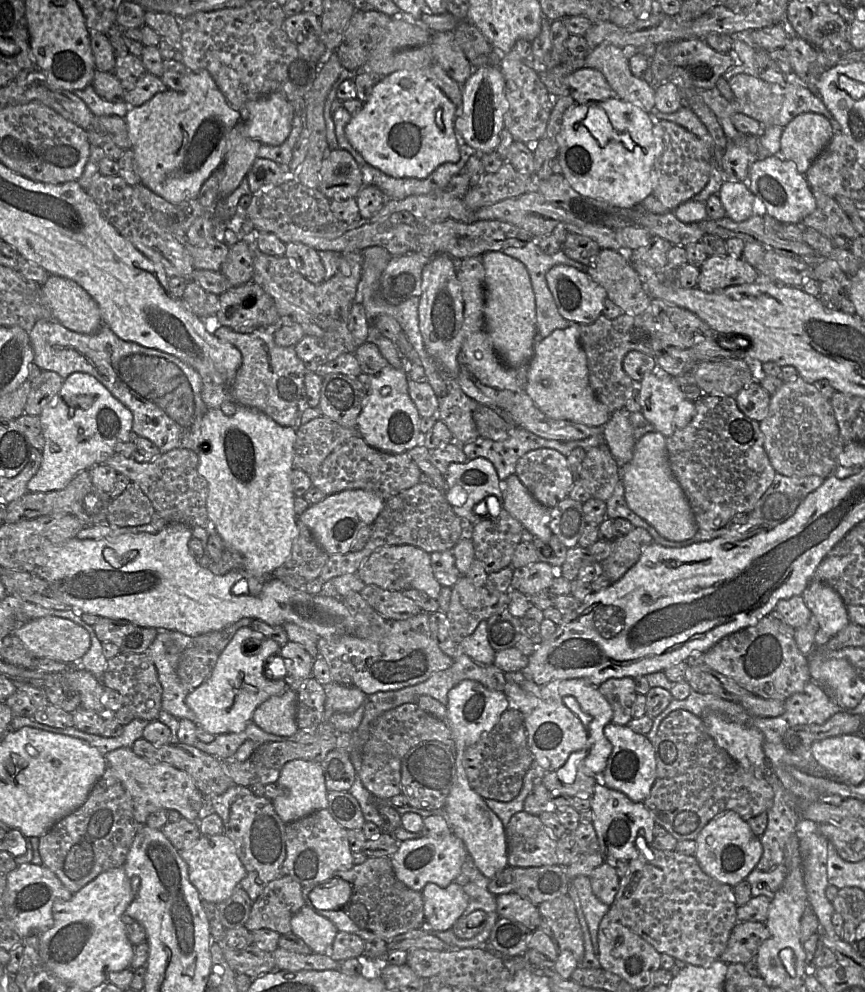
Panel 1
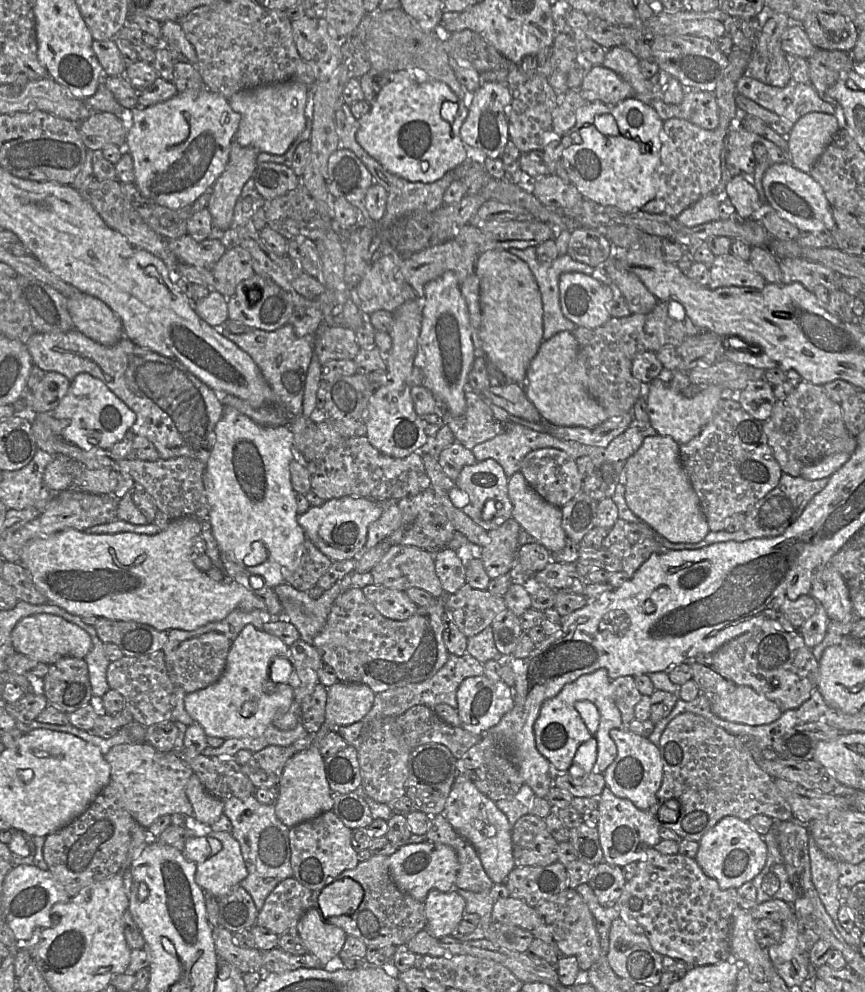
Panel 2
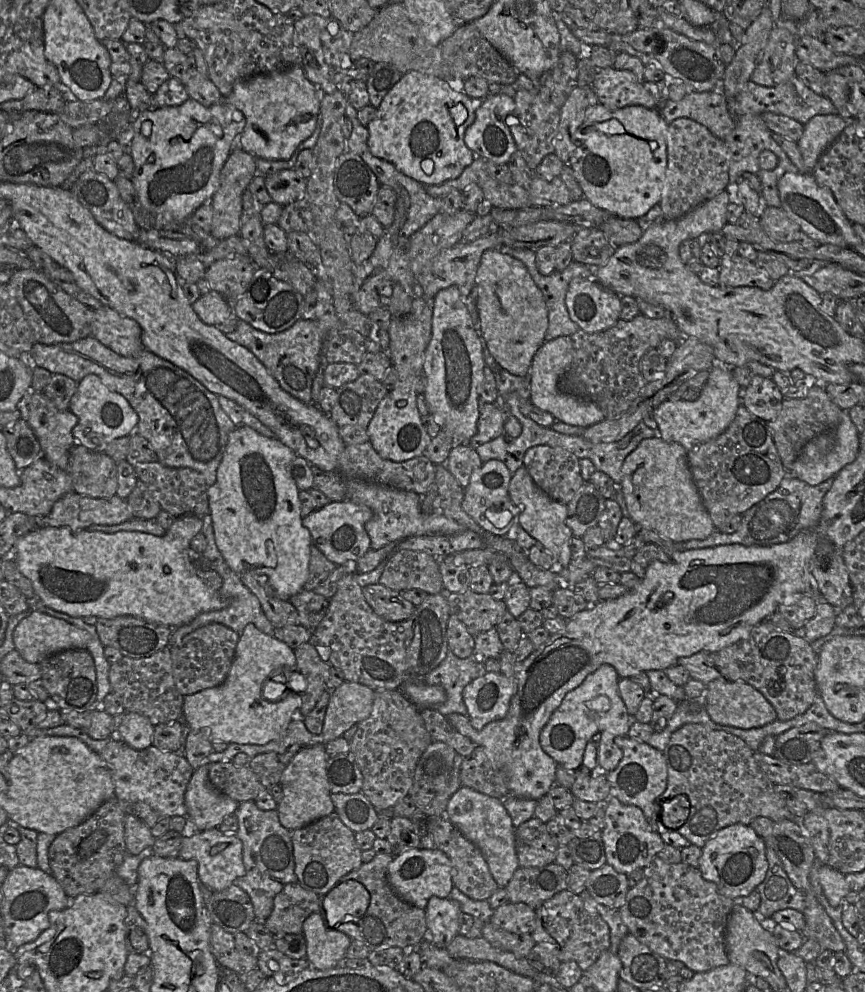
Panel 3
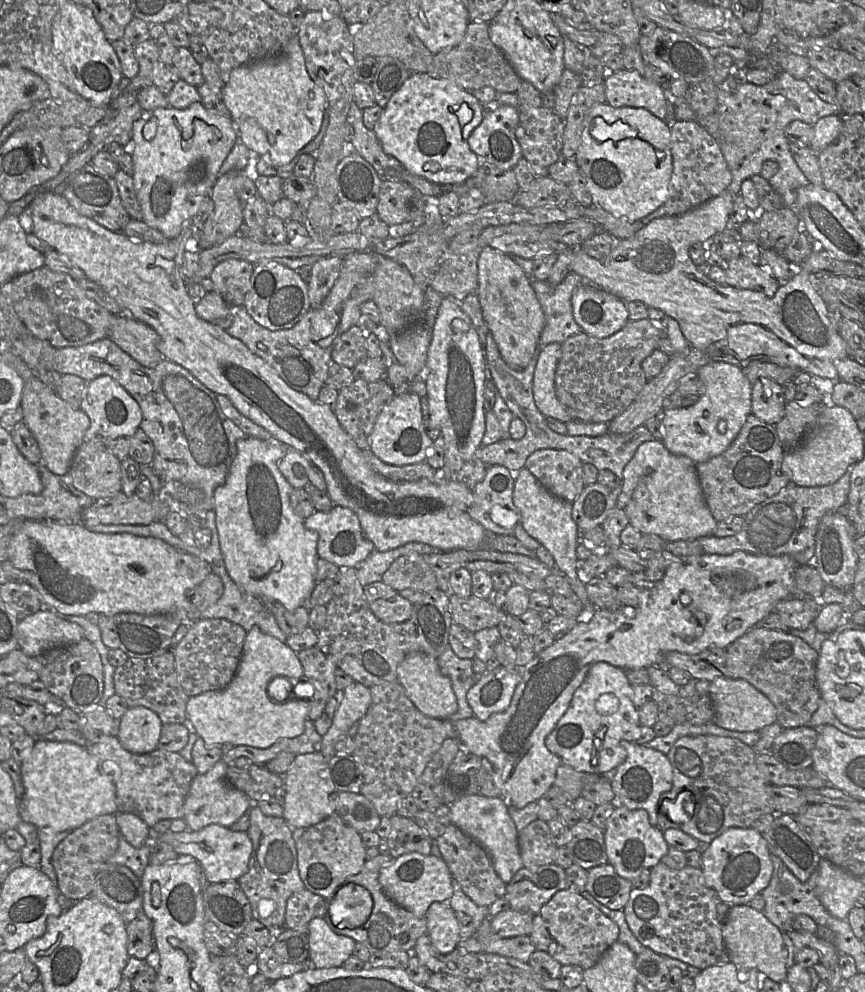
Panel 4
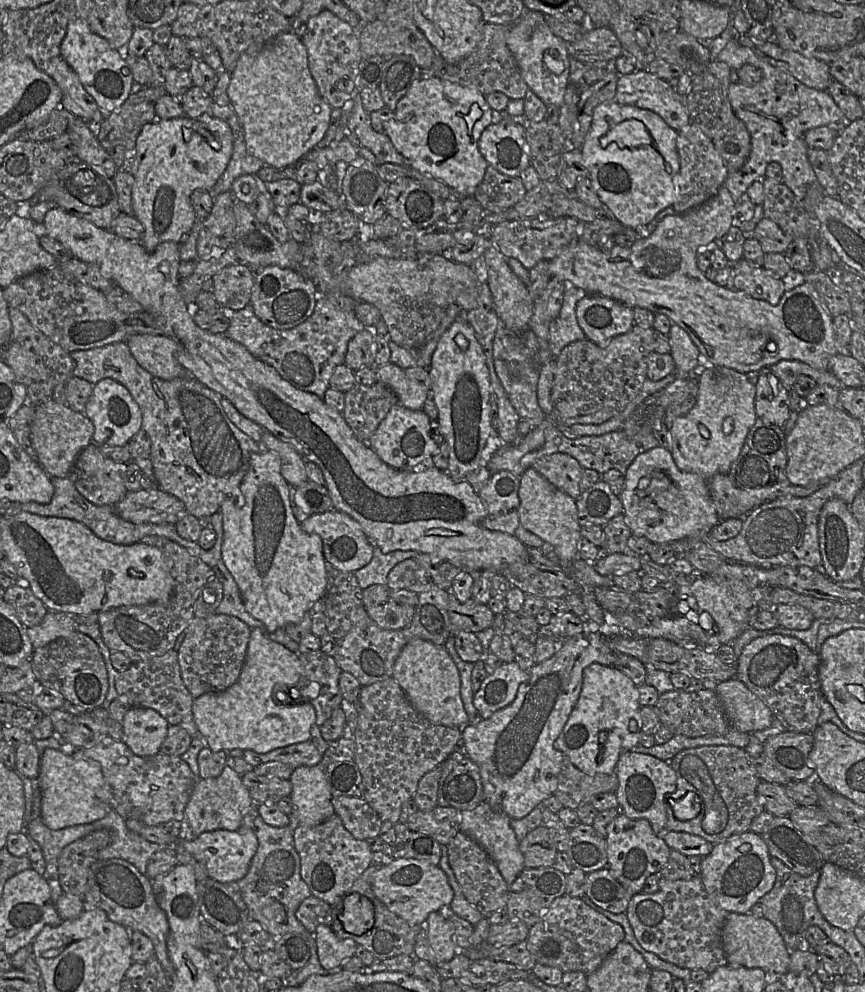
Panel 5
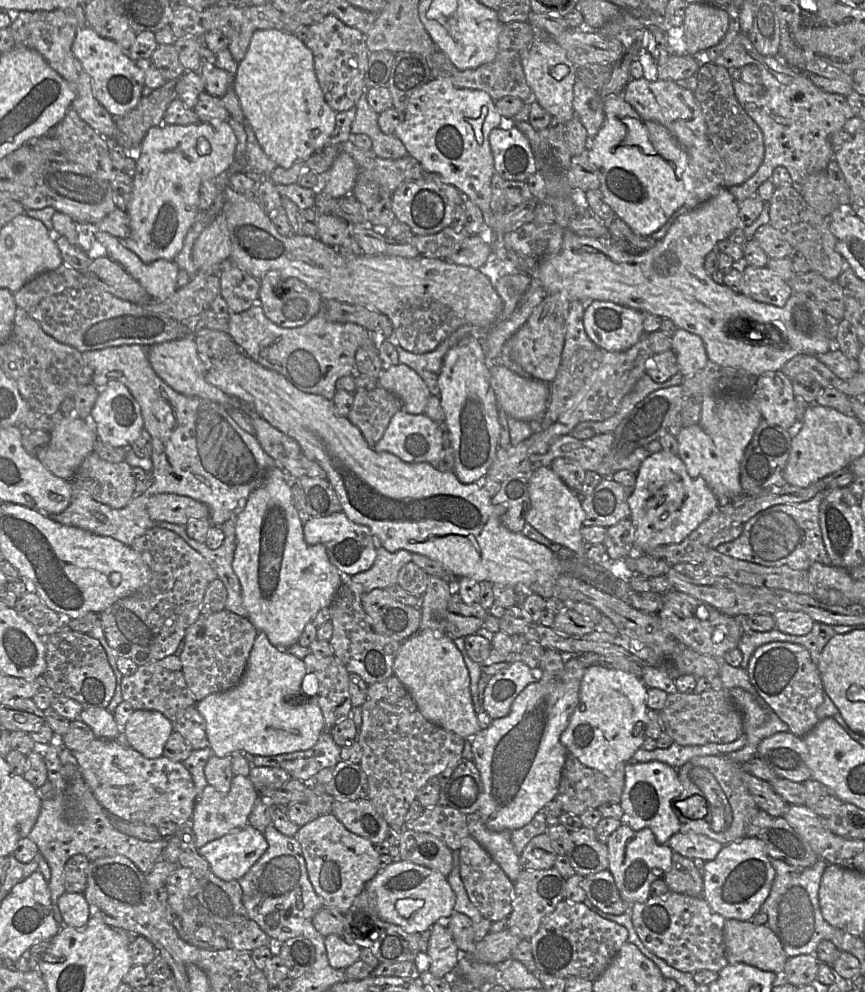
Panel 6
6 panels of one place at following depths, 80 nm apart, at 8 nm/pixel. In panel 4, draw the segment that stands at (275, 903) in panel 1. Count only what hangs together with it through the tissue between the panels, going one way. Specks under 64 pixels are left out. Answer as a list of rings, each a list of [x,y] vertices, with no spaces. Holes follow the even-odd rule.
[[[306,888],[293,893],[286,904],[285,929],[308,934],[309,922],[327,914],[327,900]]]

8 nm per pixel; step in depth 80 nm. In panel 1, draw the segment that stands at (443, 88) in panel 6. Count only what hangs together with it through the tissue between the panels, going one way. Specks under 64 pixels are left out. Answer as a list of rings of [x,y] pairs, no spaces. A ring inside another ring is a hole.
[[[399,70],[377,80],[361,111],[345,127],[350,144],[371,166],[394,178],[425,179],[444,163],[460,160],[455,136],[457,107],[432,81],[420,72]]]

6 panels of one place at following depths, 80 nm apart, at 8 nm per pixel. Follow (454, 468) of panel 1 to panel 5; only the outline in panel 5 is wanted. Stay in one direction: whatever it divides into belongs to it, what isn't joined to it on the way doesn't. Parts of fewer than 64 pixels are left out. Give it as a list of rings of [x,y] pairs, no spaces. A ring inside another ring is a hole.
[[[509,471],[495,472],[478,493],[486,507],[482,525],[488,530],[514,535],[520,525],[520,477]]]

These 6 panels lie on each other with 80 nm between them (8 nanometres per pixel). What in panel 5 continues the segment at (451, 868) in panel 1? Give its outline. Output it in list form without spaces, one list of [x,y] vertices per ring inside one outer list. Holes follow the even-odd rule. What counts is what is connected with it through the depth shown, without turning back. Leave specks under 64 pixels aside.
[[[397,858],[380,867],[374,875],[372,890],[391,912],[417,926],[424,926],[431,912],[446,910],[454,897],[448,878],[439,865],[413,858]]]

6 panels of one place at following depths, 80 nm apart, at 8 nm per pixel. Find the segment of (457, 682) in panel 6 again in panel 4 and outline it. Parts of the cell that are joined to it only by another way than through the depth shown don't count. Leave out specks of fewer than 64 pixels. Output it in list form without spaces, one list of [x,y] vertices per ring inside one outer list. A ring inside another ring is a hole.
[[[421,652],[408,654],[397,667],[397,681],[414,706],[428,717],[450,720],[458,710],[451,681],[440,671],[436,658]]]

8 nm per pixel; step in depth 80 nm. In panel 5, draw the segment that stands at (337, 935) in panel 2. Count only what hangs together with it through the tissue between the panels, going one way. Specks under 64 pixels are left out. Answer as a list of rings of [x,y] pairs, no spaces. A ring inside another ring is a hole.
[[[328,925],[317,926],[314,938],[319,962],[326,970],[342,969],[342,965],[355,955],[357,943],[339,938]]]

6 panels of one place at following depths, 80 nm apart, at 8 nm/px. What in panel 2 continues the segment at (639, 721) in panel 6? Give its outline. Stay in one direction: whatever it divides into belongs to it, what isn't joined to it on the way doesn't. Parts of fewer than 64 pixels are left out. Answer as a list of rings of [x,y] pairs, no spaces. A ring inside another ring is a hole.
[[[600,668],[567,684],[555,697],[543,703],[534,723],[535,743],[538,751],[552,765],[553,771],[568,772],[579,746],[595,738],[597,740],[597,759],[594,772],[603,773],[617,756],[617,746],[610,736],[610,731],[614,728],[627,729],[622,726],[621,713],[613,698],[608,672]],[[579,701],[590,702],[599,713],[599,724],[595,734],[589,731],[575,708],[575,704]]]

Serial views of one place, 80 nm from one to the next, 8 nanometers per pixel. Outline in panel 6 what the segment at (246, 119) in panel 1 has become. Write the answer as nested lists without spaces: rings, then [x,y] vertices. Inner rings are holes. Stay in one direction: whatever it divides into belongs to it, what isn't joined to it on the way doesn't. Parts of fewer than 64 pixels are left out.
[[[276,29],[256,31],[233,76],[232,88],[260,146],[278,166],[289,169],[328,145],[335,128],[336,112],[325,101],[314,70],[313,53],[291,32]]]

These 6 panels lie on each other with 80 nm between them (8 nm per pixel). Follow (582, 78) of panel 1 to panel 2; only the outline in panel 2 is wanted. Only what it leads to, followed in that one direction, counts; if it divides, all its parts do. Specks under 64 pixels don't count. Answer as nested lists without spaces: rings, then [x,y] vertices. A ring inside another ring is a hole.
[[[602,65],[588,66],[578,90],[587,102],[602,102],[607,105],[633,97],[631,85]]]

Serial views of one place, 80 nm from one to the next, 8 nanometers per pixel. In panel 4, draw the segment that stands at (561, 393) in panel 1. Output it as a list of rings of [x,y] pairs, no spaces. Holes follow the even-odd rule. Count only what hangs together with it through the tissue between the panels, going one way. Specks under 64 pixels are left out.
[[[553,342],[541,347],[533,378],[533,395],[536,406],[547,418],[565,423],[574,420],[556,395],[556,369],[562,354],[562,343]]]

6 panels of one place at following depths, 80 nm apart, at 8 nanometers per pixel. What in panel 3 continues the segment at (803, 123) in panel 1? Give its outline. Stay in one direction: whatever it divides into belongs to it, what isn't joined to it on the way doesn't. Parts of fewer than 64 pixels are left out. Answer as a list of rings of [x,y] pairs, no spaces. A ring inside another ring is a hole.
[[[836,114],[816,115],[805,125],[797,142],[807,172],[812,172],[821,155],[847,126],[847,120]]]

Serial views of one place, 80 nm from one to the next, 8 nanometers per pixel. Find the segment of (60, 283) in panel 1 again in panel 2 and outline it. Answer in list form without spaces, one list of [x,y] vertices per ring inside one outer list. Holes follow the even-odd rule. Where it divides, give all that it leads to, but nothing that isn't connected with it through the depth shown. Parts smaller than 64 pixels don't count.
[[[85,293],[67,298],[73,330],[97,343],[112,346],[124,338],[123,327],[117,315],[101,300]]]

